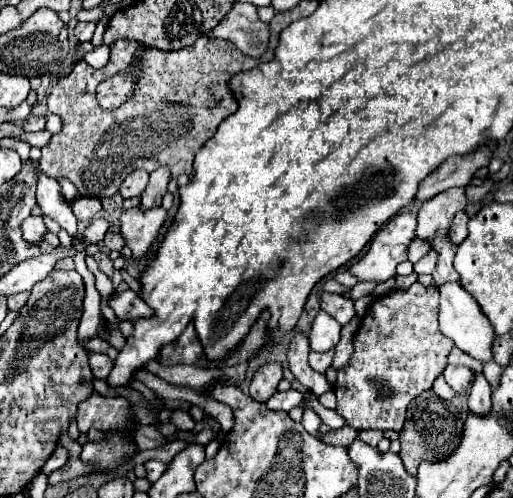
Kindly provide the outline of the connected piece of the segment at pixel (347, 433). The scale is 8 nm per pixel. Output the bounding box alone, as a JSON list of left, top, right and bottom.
[322,425,358,447]

